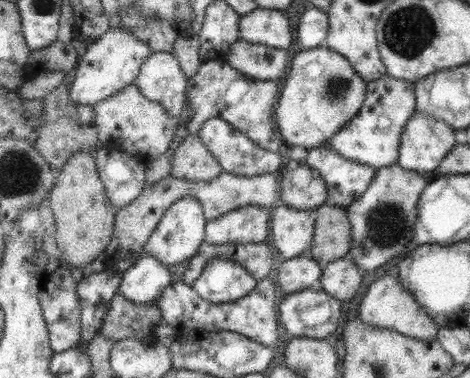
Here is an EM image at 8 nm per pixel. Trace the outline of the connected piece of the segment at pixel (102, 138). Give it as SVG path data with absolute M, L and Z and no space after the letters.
M135 82L97 102L93 109L100 149L119 149L140 159L144 164L148 159L157 158L169 149L179 125L179 117L169 116L165 106L143 96Z

